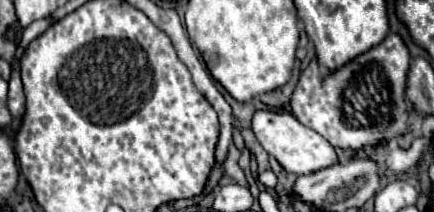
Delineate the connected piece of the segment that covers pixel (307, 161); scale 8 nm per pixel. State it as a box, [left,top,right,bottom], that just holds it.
[252,109,338,175]

